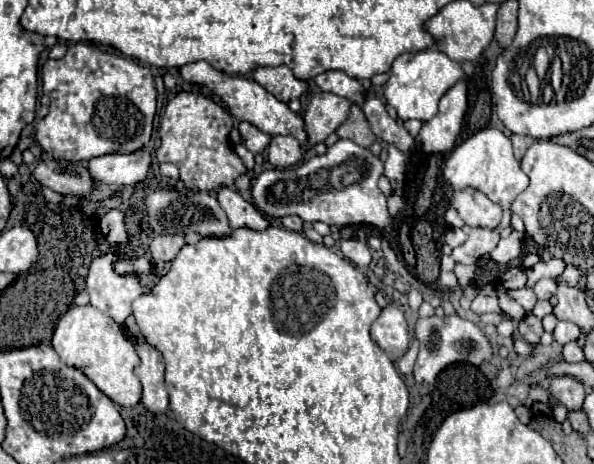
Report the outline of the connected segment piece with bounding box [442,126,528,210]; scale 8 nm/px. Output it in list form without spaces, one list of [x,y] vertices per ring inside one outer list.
[[[482,128],[470,138],[466,138],[462,144],[458,144],[452,154],[447,157],[442,168],[444,180],[456,188],[476,188],[484,192],[492,202],[500,204],[504,210],[510,208],[514,198],[528,188],[528,176],[522,172],[520,162],[512,154],[512,144],[510,138],[496,128]]]

